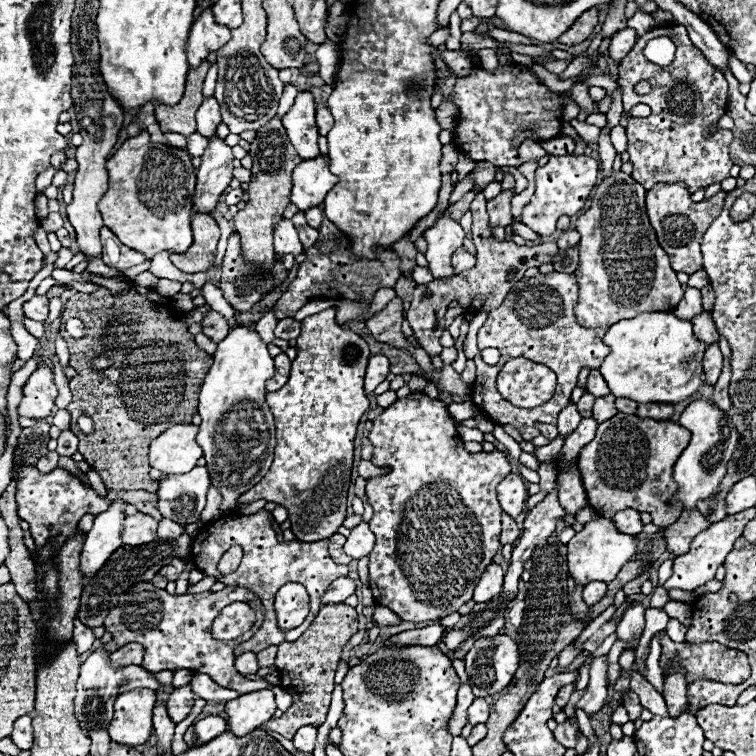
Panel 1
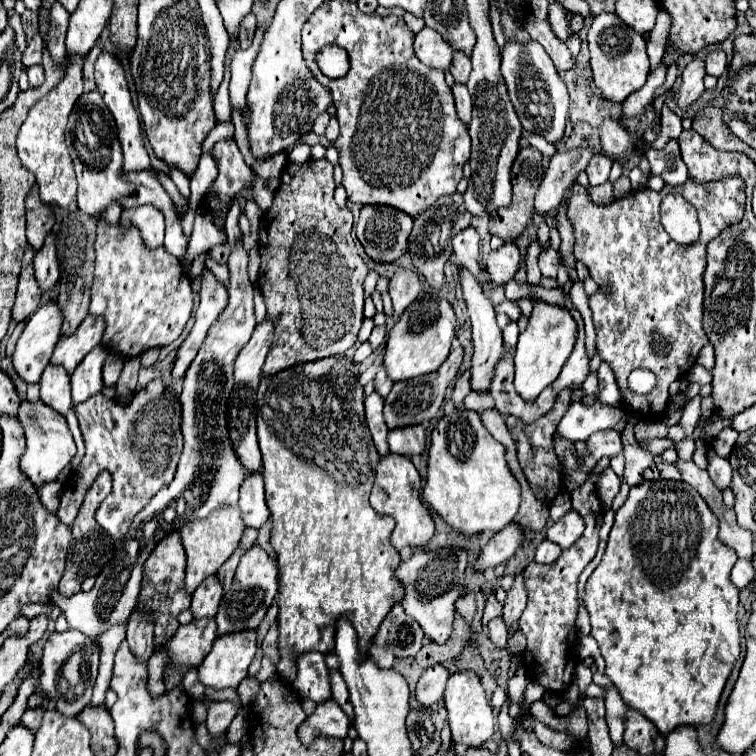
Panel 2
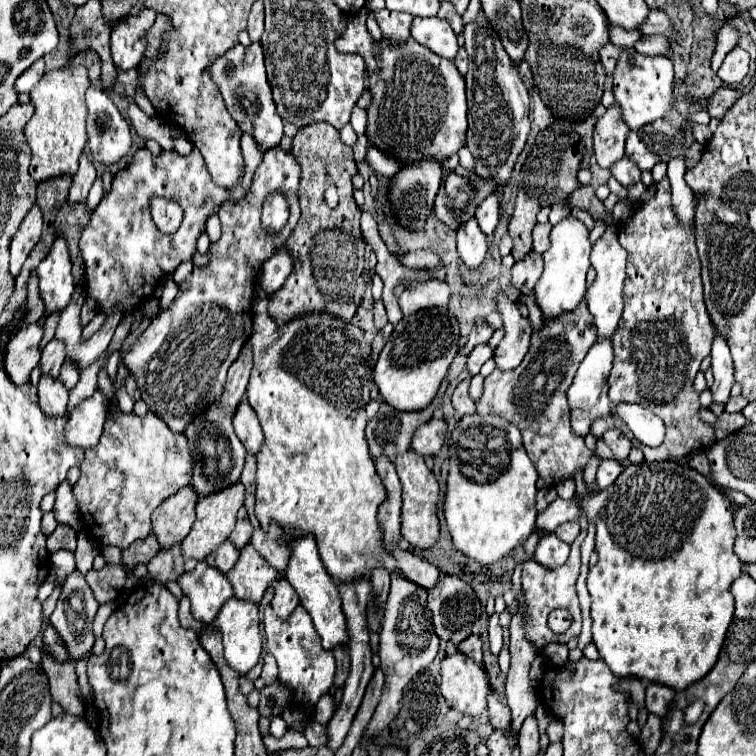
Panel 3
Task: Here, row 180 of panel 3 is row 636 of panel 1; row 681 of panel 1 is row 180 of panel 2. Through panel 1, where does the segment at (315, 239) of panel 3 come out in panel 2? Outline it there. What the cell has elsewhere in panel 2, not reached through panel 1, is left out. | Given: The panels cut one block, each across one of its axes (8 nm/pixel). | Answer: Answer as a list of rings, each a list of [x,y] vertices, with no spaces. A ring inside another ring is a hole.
[[[308,160],[304,164],[288,162],[280,176],[280,186],[274,194],[272,208],[264,214],[260,224],[260,276],[258,284],[266,302],[268,318],[272,318],[276,336],[270,346],[262,376],[280,372],[292,364],[318,360],[326,356],[342,356],[354,342],[364,320],[364,278],[368,274],[366,262],[360,258],[352,238],[352,214],[338,208],[334,202],[332,164],[328,160]],[[300,236],[324,236],[324,240],[300,240]]]

